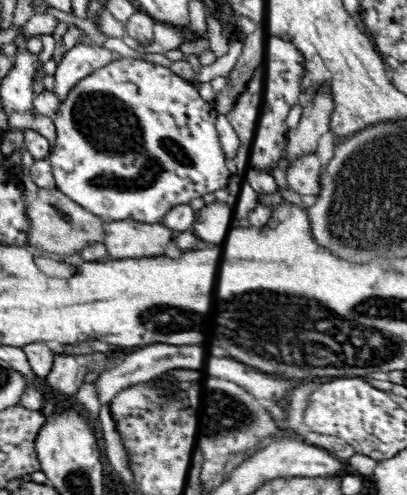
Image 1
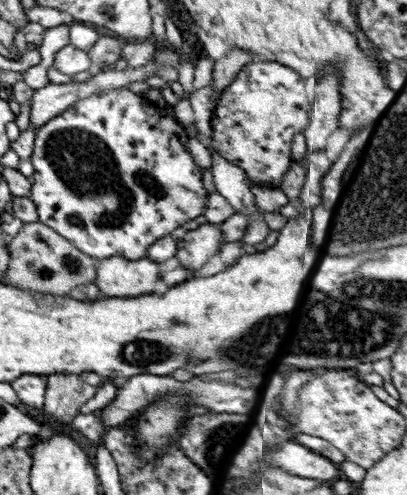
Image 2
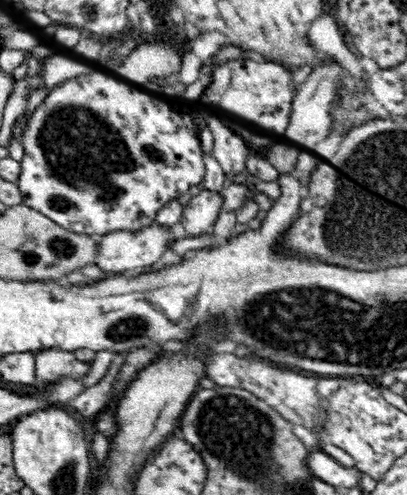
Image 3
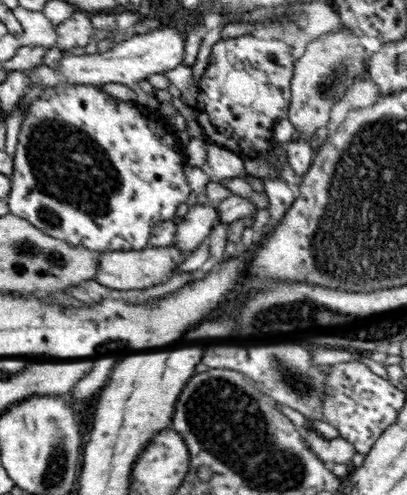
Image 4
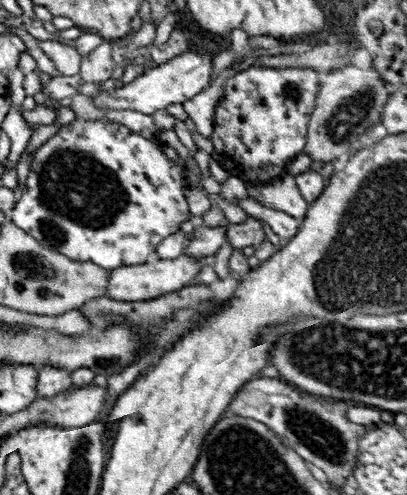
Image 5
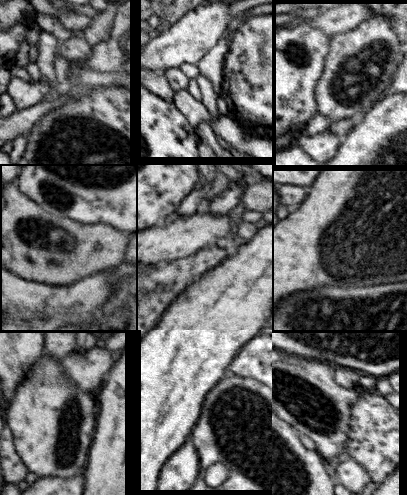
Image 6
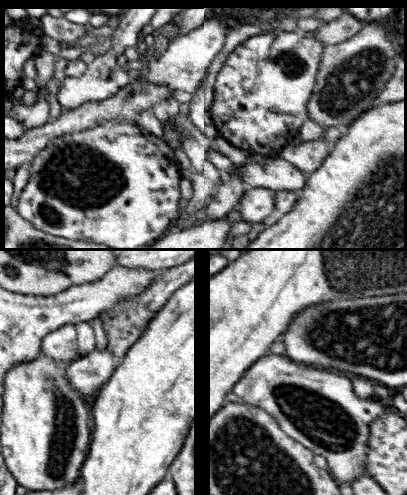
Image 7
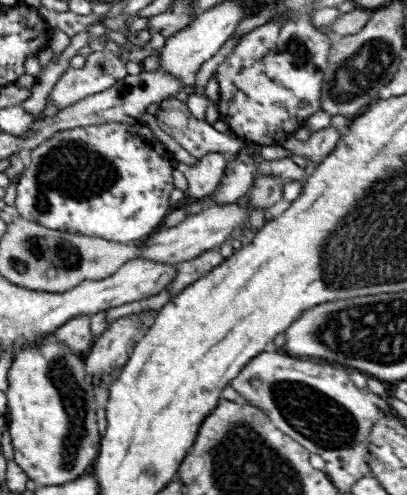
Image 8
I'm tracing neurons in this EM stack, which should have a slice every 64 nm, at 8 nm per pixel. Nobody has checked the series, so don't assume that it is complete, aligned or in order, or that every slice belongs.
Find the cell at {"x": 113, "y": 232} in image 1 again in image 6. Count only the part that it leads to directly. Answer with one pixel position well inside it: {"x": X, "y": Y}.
{"x": 184, "y": 238}

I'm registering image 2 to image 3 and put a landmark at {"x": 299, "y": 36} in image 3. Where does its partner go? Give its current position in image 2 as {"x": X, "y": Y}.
{"x": 315, "y": 21}

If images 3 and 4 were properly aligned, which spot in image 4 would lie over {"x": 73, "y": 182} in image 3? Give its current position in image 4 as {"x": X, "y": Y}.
{"x": 64, "y": 195}

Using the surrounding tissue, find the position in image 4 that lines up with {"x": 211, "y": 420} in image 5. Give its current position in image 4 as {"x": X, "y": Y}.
{"x": 190, "y": 378}

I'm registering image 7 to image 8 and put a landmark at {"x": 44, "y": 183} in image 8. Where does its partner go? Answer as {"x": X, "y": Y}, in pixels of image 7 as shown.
{"x": 48, "y": 191}

